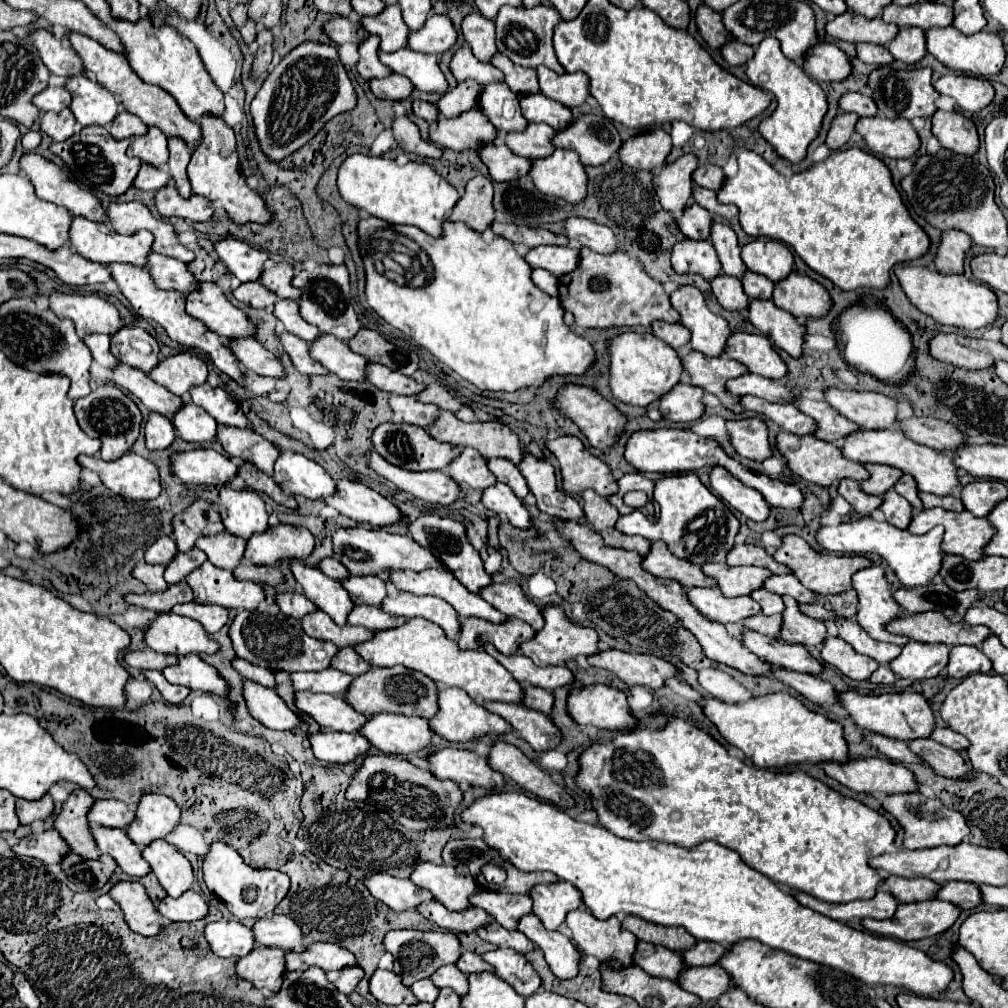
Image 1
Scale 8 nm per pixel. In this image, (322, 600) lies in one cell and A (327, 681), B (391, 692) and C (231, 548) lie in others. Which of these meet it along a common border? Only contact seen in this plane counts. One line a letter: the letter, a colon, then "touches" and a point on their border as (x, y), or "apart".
A: apart
B: apart
C: apart

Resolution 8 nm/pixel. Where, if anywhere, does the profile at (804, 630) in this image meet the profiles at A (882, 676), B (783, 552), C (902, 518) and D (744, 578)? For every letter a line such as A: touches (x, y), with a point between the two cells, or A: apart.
A: apart
B: apart
C: apart
D: apart

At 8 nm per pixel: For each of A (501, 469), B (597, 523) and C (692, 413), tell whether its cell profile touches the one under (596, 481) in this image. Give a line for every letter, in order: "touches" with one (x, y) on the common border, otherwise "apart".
A: apart
B: touches (593, 491)
C: apart

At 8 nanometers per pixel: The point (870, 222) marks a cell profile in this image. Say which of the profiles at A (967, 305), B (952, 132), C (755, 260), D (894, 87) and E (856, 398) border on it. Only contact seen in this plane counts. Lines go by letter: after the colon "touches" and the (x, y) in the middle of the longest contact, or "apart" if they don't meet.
A: touches (902, 263)
B: apart
C: touches (773, 239)
D: apart
E: apart

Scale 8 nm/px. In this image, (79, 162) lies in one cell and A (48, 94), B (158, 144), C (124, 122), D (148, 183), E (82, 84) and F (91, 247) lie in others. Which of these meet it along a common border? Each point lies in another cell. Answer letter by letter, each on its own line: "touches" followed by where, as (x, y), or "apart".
A: apart
B: touches (129, 154)
C: touches (114, 136)
D: touches (135, 174)
E: touches (95, 124)
F: apart

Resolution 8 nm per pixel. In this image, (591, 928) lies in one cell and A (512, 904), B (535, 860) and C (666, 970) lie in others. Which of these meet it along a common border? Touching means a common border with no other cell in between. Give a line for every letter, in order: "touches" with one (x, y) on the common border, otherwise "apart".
A: apart
B: touches (598, 917)
C: touches (635, 952)

